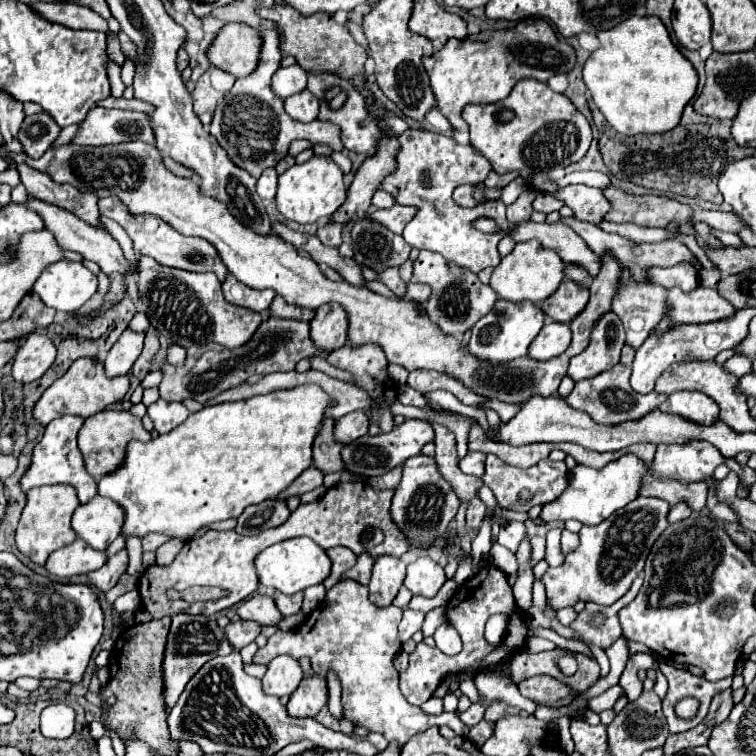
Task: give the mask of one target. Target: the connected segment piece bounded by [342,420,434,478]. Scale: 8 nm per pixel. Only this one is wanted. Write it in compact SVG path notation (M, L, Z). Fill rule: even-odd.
M406 420L400 426L394 426L392 432L388 434L378 434L378 436L362 436L350 444L344 444L342 448L342 460L348 470L364 474L364 476L380 476L396 466L400 466L406 458L420 454L422 446L434 440L434 430L432 424L426 420Z

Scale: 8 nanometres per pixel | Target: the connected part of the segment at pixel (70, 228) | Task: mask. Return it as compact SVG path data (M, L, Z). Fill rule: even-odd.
M32 196L24 202L24 206L30 206L30 210L34 210L34 212L38 212L42 216L44 226L54 234L54 238L56 238L56 242L58 242L58 246L62 250L76 250L76 252L80 252L86 260L96 262L102 268L104 274L110 274L110 272L122 272L124 274L124 272L130 270L130 266L128 266L128 262L126 262L126 258L124 258L122 250L120 250L120 244L108 232L104 232L100 228L94 228L94 226L88 226L80 218L76 218L76 214L72 214L72 212L68 212L64 208L52 206L48 202L36 200Z

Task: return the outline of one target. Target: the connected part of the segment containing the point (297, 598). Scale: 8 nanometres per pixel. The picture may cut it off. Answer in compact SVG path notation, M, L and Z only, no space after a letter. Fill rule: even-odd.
M280 592L274 594L274 602L276 602L282 616L292 616L292 614L300 612L302 600L304 600L304 592L296 592L292 596L286 596L286 594L280 594Z

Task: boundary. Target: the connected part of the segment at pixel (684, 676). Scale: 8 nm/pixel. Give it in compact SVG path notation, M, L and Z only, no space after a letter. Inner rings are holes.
M664 664L660 666L662 674L666 676L668 680L668 694L664 698L664 716L668 720L668 726L670 726L670 732L686 732L690 728L694 728L696 724L702 722L702 718L706 716L708 712L708 706L710 706L710 700L716 692L724 690L724 688L730 688L732 684L733 676L728 676L724 680L718 680L718 682L708 682L706 678L698 678L694 674L690 674L688 670L684 668L674 668L670 664ZM682 698L696 698L700 702L698 706L698 712L694 718L680 718L676 714L676 704L682 700Z

